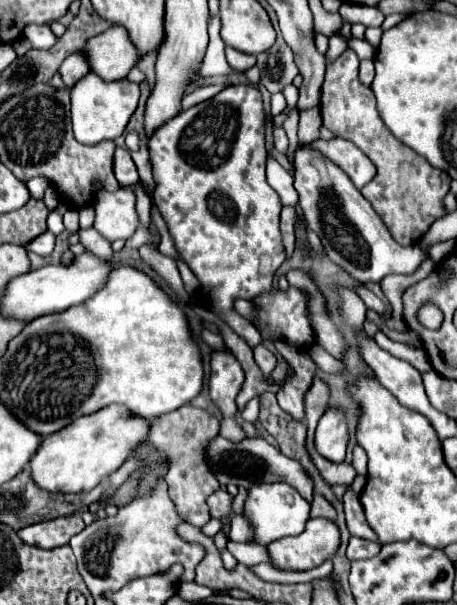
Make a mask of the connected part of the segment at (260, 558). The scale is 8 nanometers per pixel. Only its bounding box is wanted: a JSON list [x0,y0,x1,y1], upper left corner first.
[227,541,271,567]

